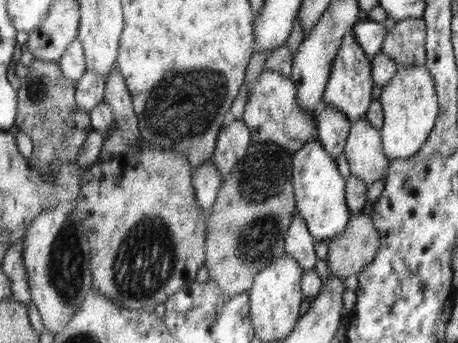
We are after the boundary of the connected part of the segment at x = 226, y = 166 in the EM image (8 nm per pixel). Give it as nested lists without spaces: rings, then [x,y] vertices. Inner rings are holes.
[[[243,119],[227,121],[218,134],[211,160],[217,165],[224,180],[233,172],[238,162],[246,157],[253,142],[252,132]]]

